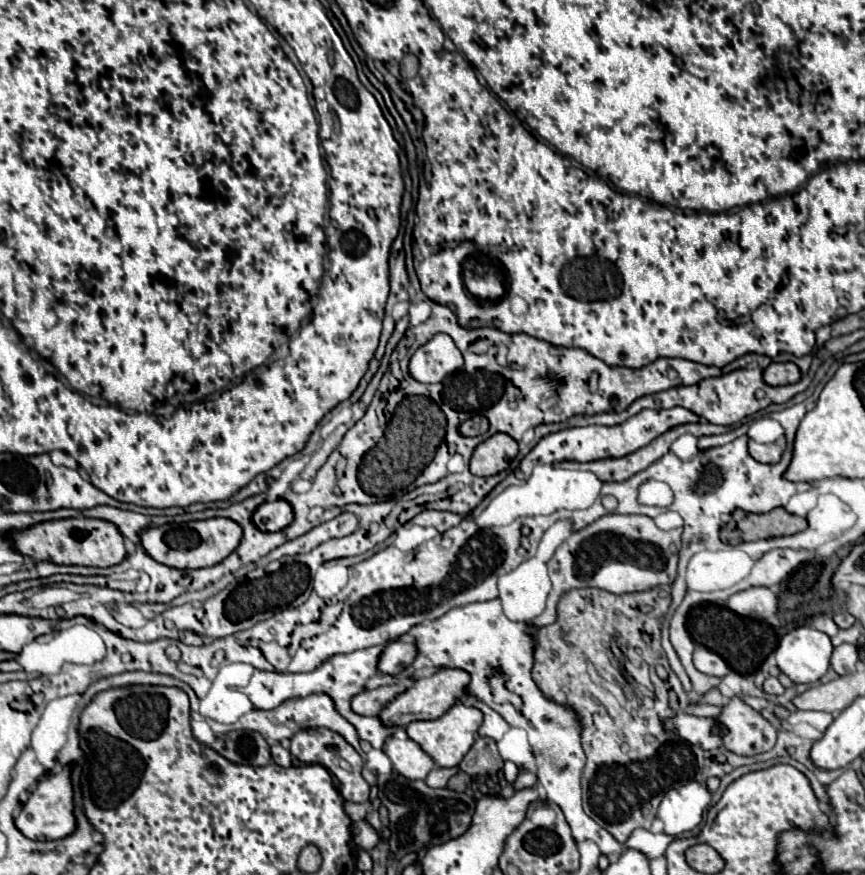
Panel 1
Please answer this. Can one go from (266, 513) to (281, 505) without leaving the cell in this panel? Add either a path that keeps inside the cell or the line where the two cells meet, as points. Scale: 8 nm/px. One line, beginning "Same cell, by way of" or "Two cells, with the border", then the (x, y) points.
Same cell, by way of (273, 507)

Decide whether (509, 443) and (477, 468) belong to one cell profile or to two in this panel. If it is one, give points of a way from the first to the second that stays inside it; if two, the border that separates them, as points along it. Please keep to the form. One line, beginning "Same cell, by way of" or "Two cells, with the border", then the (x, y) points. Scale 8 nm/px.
Same cell, by way of (499, 449)

